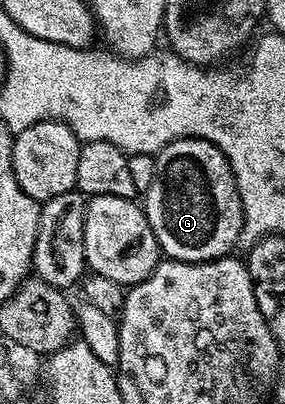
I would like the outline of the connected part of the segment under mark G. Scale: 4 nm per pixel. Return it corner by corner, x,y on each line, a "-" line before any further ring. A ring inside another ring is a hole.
176,138
171,144
167,144
167,148
157,151
155,155
155,180
151,180
151,188
144,191
143,209
147,220
151,224
151,228
157,237
157,243
161,246
162,255
166,259
174,262
213,262
217,258
223,258
234,253
233,245
242,241
241,229
245,223
243,216
243,204
239,196
239,188
237,181
233,175
231,164
227,160
227,156
223,156
223,152
219,152
219,148
215,148
215,144
211,144
202,138

